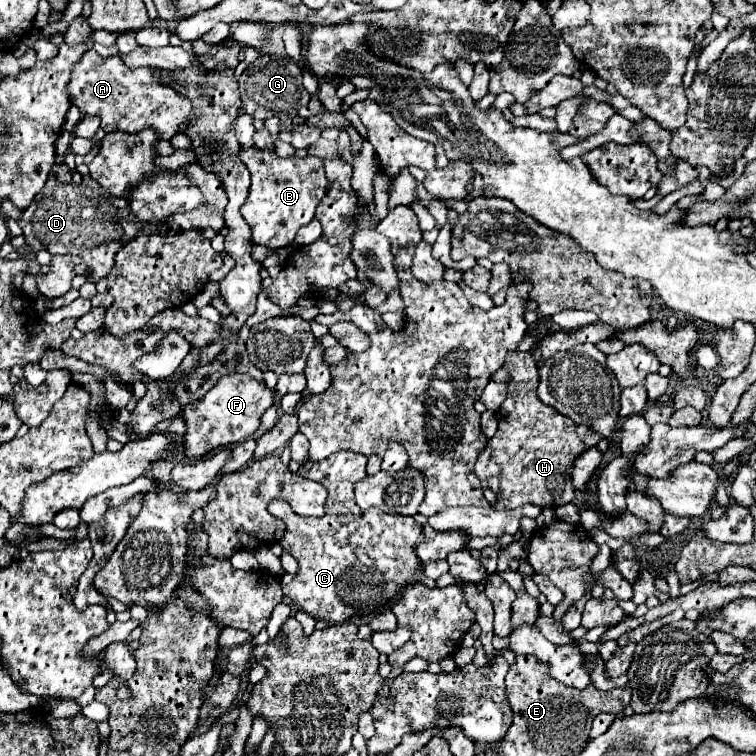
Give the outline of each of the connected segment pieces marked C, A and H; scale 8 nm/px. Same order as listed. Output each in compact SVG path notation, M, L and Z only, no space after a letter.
M338 451L328 459L316 463L310 461L298 469L302 477L318 481L324 487L328 487L328 503L324 517L320 519L298 517L290 509L270 509L272 515L286 521L288 531L280 541L280 545L284 547L284 551L292 553L298 561L298 573L294 575L292 583L284 585L284 595L288 595L294 601L294 605L306 611L310 617L324 619L330 625L340 625L350 619L368 619L372 615L382 613L392 605L392 599L406 589L408 581L416 581L416 577L422 573L422 563L414 553L414 547L422 537L422 527L414 521L414 517L388 515L374 507L368 511L360 511L356 507L354 485L366 477L366 461L368 459L364 455L352 451Z
M88 49L74 65L68 89L72 95L72 103L82 113L100 117L100 127L106 133L136 133L144 127L156 127L156 131L160 131L164 139L172 139L172 135L176 135L176 127L180 127L182 119L192 111L192 101L176 89L160 83L150 67L130 69L124 65L120 55L102 59L94 49Z
M518 351L508 353L508 359L504 361L504 365L512 371L512 379L508 383L508 397L502 403L502 407L496 411L498 431L492 439L488 439L486 447L478 453L474 473L480 480L489 477L500 479L502 499L498 499L498 507L514 509L524 503L532 503L532 505L540 505L540 507L566 505L566 503L574 501L574 497L576 497L576 489L572 487L574 461L578 459L578 455L582 455L590 447L596 447L602 437L592 427L576 425L566 415L558 413L554 407L548 407L546 403L540 401L540 397L536 393L538 391L538 365L530 353L518 353Z

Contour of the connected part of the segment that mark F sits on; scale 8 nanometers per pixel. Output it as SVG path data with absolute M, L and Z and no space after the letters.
M226 375L216 383L202 399L184 407L184 421L188 425L186 439L184 439L184 455L190 461L200 459L212 449L240 443L248 437L252 437L260 427L260 415L274 405L274 389L270 389L266 383L260 383L252 379L250 375Z

